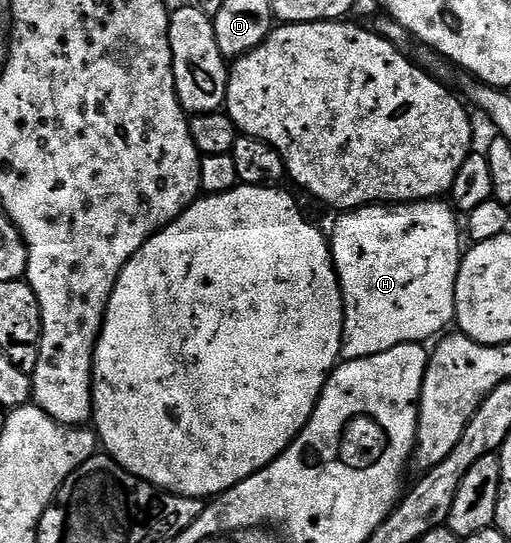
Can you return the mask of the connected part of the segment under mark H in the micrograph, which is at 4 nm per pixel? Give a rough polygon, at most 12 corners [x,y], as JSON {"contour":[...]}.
{"contour":[[446,200],[337,215],[342,358],[454,322]]}

